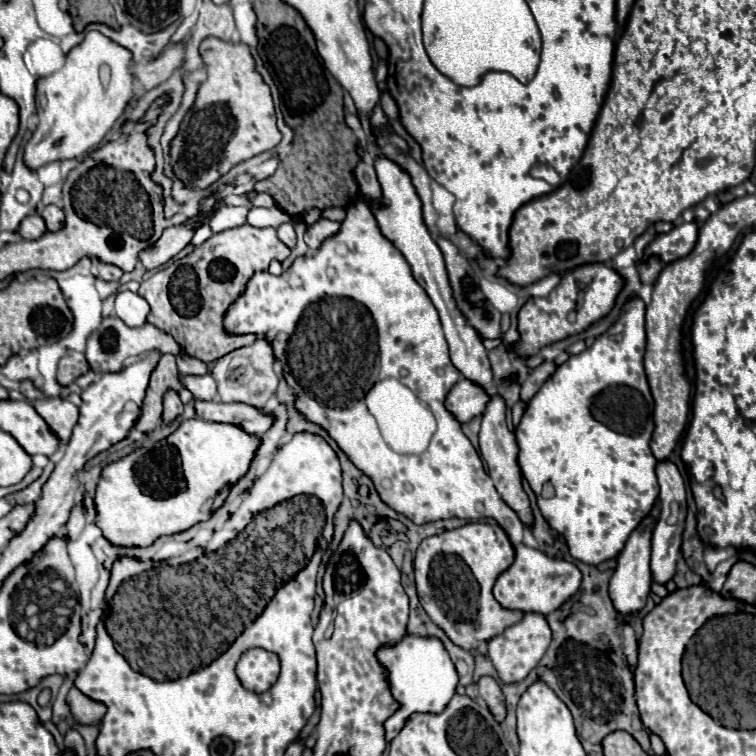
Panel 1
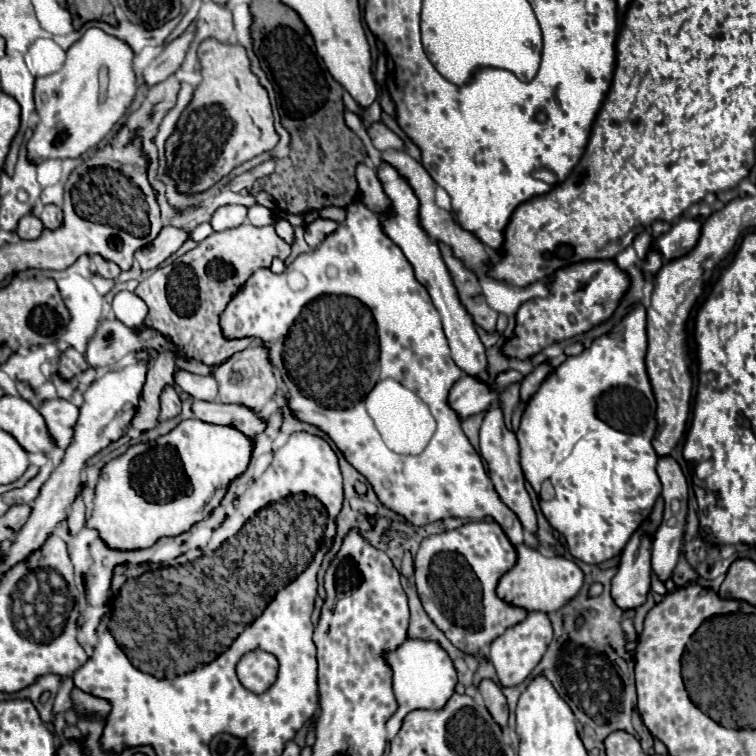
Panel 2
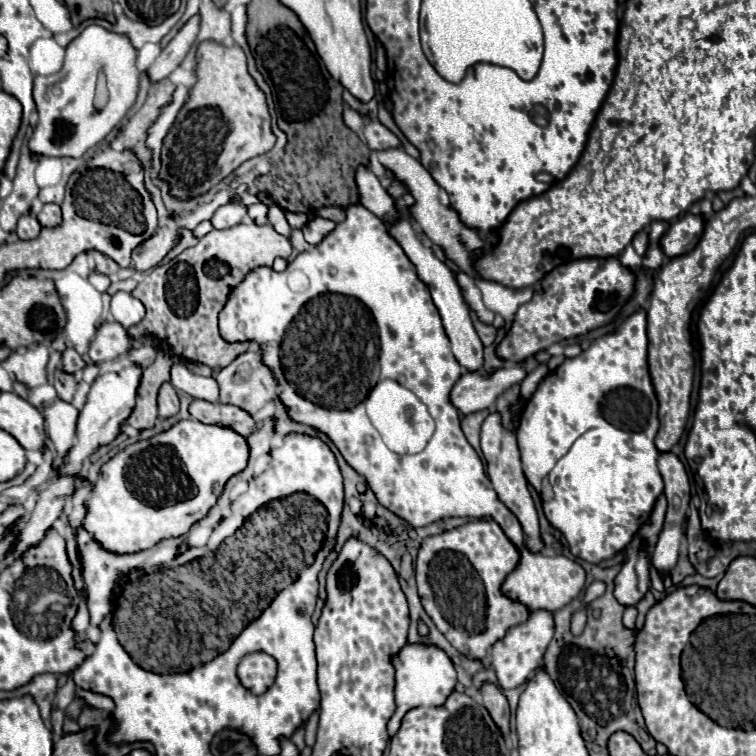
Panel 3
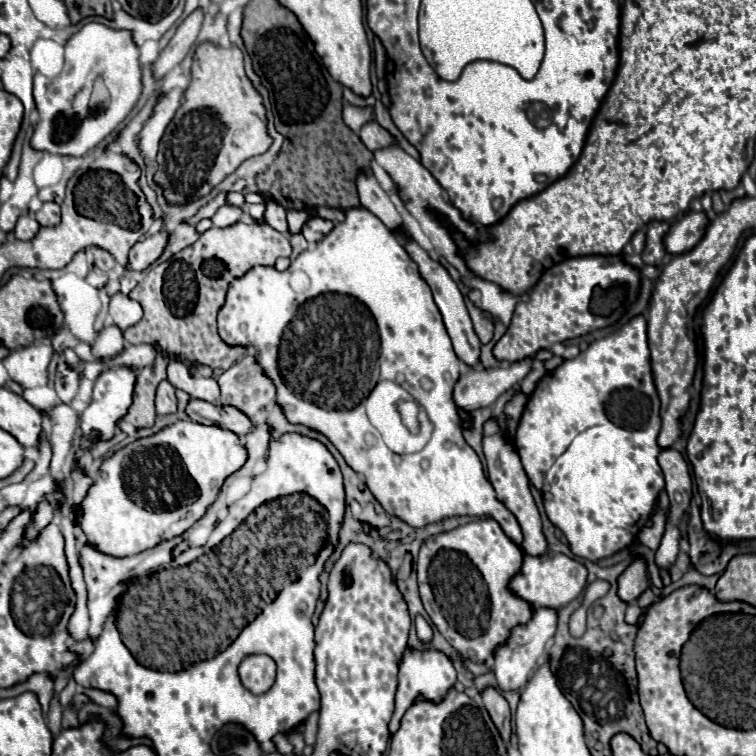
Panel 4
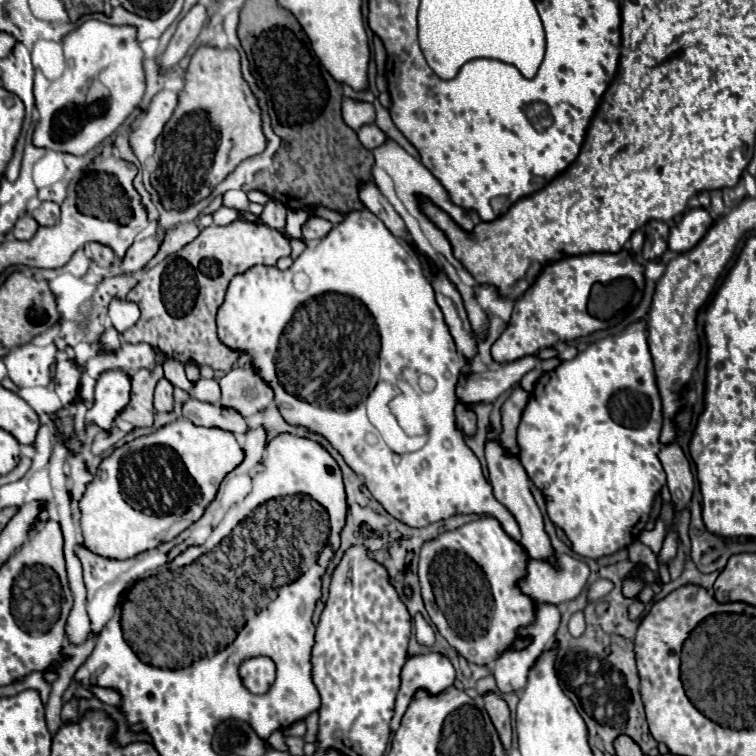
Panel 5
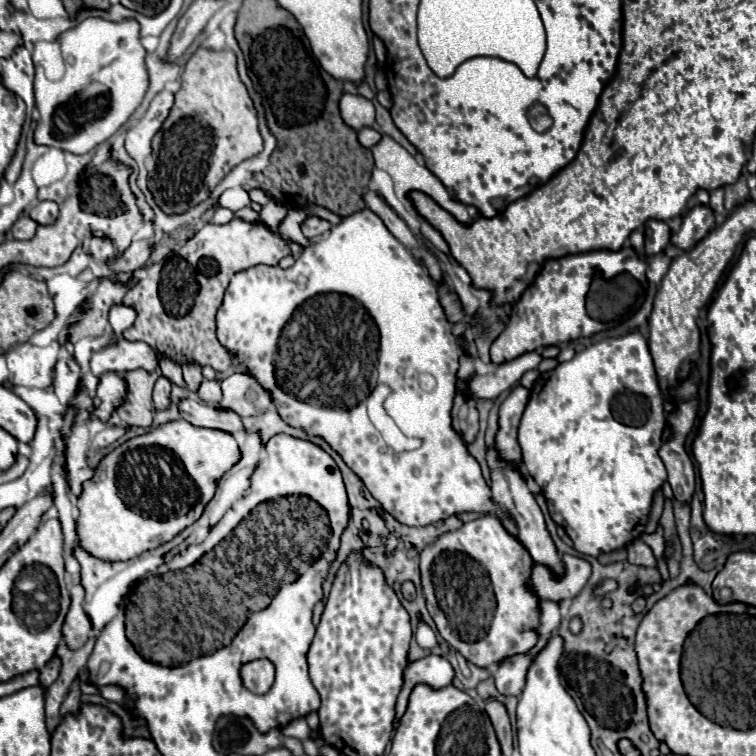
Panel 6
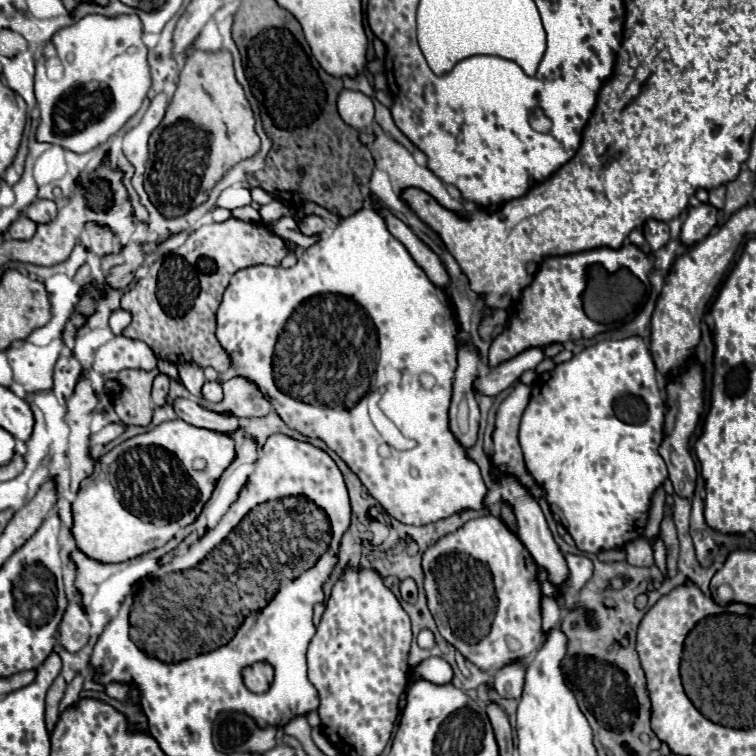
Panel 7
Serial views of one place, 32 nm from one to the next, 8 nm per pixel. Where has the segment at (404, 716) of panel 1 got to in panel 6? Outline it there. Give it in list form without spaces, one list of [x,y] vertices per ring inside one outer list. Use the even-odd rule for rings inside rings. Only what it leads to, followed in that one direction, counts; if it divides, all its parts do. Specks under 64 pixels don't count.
[[[428,654],[420,660],[408,662],[408,668],[404,668],[404,686],[398,694],[396,702],[396,718],[394,718],[394,728],[398,728],[398,722],[402,714],[406,712],[408,696],[416,684],[428,684],[430,688],[446,688],[454,680],[454,668],[452,664],[436,654]]]

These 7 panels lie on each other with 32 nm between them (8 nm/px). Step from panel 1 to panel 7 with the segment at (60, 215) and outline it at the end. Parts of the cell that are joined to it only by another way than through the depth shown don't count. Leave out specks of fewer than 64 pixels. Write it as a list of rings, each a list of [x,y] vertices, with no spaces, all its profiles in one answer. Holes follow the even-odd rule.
[[[36,200],[26,212],[26,216],[30,220],[34,220],[36,224],[48,224],[56,218],[56,214],[58,214],[58,210],[52,200]]]

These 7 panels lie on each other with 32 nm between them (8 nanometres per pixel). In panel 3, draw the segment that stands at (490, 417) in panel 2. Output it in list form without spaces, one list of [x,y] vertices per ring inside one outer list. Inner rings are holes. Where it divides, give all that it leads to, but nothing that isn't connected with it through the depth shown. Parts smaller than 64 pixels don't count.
[[[492,410],[488,414],[488,418],[482,424],[482,432],[480,432],[480,446],[482,446],[482,454],[486,460],[486,470],[488,476],[494,484],[494,490],[498,494],[498,498],[516,514],[516,518],[520,520],[524,532],[530,536],[526,546],[532,552],[538,552],[542,548],[542,540],[540,540],[540,526],[538,526],[538,514],[532,502],[532,496],[528,492],[526,486],[526,476],[522,472],[522,464],[520,464],[520,454],[518,454],[518,444],[516,444],[516,434],[514,432],[506,432],[502,426],[502,418],[500,412]]]

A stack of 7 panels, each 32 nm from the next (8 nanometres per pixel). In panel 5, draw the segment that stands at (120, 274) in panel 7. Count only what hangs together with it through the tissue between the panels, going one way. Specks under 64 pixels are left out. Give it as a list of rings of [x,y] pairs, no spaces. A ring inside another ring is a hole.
[[[150,236],[146,240],[134,242],[130,246],[130,250],[126,252],[126,258],[120,264],[120,268],[126,270],[126,272],[136,272],[136,270],[146,268],[146,264],[158,254],[160,244],[162,244],[162,238],[160,236]]]

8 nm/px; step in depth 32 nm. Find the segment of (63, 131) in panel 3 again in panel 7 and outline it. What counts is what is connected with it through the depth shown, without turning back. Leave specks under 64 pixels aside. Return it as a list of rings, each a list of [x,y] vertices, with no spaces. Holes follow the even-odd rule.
[[[134,14],[118,18],[84,16],[76,24],[56,32],[52,42],[58,48],[58,56],[64,66],[64,78],[52,82],[46,78],[44,64],[36,64],[34,92],[40,108],[40,126],[36,130],[36,140],[58,144],[76,154],[90,152],[92,148],[106,142],[112,134],[116,134],[126,124],[126,120],[136,114],[136,110],[142,106],[142,100],[146,98],[146,92],[150,88],[150,70],[146,62],[148,50],[142,44],[142,24]]]

